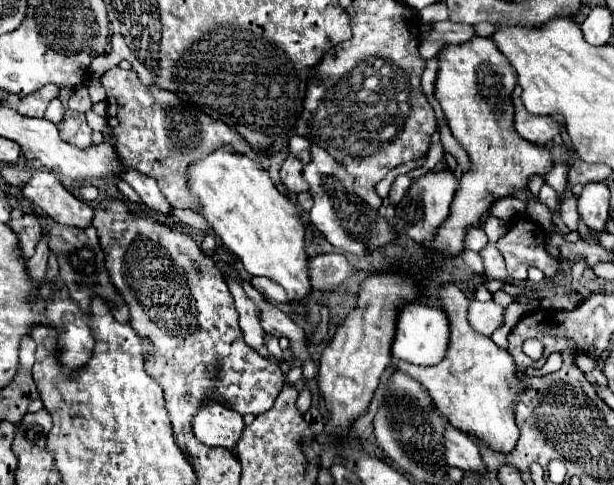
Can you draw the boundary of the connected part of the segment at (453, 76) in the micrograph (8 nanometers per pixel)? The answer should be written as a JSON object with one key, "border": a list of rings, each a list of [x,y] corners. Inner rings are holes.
{"border":[[[473,36],[463,44],[447,44],[435,58],[439,62],[435,98],[445,112],[453,136],[467,150],[473,166],[461,178],[447,226],[443,226],[435,242],[427,242],[425,246],[439,254],[457,256],[465,250],[465,228],[479,224],[487,216],[487,208],[493,200],[509,196],[513,188],[525,188],[529,176],[545,176],[553,166],[553,158],[545,146],[535,146],[515,132],[511,92],[517,84],[517,76],[491,38]]]}

